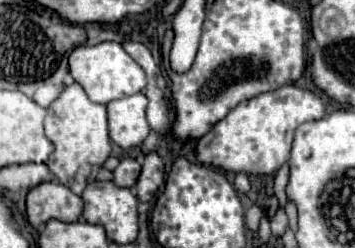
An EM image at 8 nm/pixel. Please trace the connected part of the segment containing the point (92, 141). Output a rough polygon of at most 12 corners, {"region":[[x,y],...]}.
{"region":[[79,83],[49,105],[47,167],[81,195],[113,149]]}

